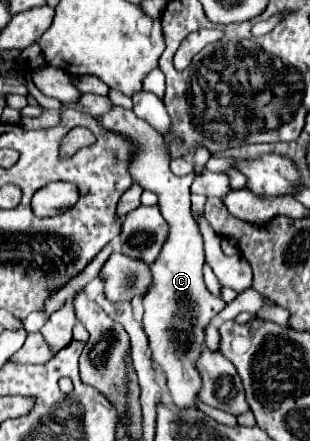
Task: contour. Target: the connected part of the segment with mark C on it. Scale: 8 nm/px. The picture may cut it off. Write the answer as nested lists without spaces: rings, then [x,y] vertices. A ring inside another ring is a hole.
[[[111,106],[101,118],[101,124],[109,130],[127,134],[129,140],[137,142],[137,156],[131,160],[129,172],[141,188],[153,190],[159,196],[159,206],[163,218],[169,222],[169,238],[153,264],[151,270],[151,286],[143,294],[143,330],[149,338],[149,348],[153,362],[161,366],[167,376],[167,388],[179,408],[195,408],[199,400],[199,390],[203,386],[201,374],[197,370],[197,358],[205,348],[205,328],[211,324],[213,316],[225,308],[221,298],[215,298],[203,280],[203,238],[199,232],[197,222],[191,218],[191,200],[189,200],[189,186],[193,182],[195,172],[183,178],[175,176],[169,170],[169,156],[163,144],[163,138],[147,126],[143,118],[137,118],[133,110]]]

